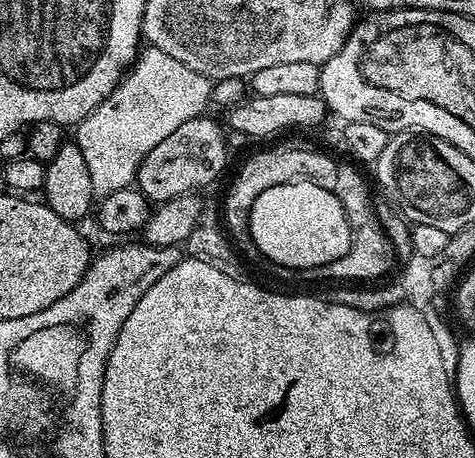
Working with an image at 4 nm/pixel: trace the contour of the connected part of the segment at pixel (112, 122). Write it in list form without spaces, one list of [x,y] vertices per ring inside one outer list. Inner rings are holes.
[[[149,45],[143,46],[139,50],[138,57],[134,61],[133,67],[127,71],[121,81],[112,89],[112,93],[88,117],[81,119],[76,125],[76,142],[80,153],[86,155],[88,161],[88,177],[92,177],[92,189],[95,196],[101,197],[108,193],[116,193],[116,189],[124,189],[131,186],[138,178],[140,161],[164,141],[164,137],[170,136],[184,121],[197,119],[203,114],[206,106],[210,107],[211,100],[211,80],[205,79],[196,69],[188,69],[184,61],[176,61],[176,57],[164,53],[164,49],[156,49]]]

